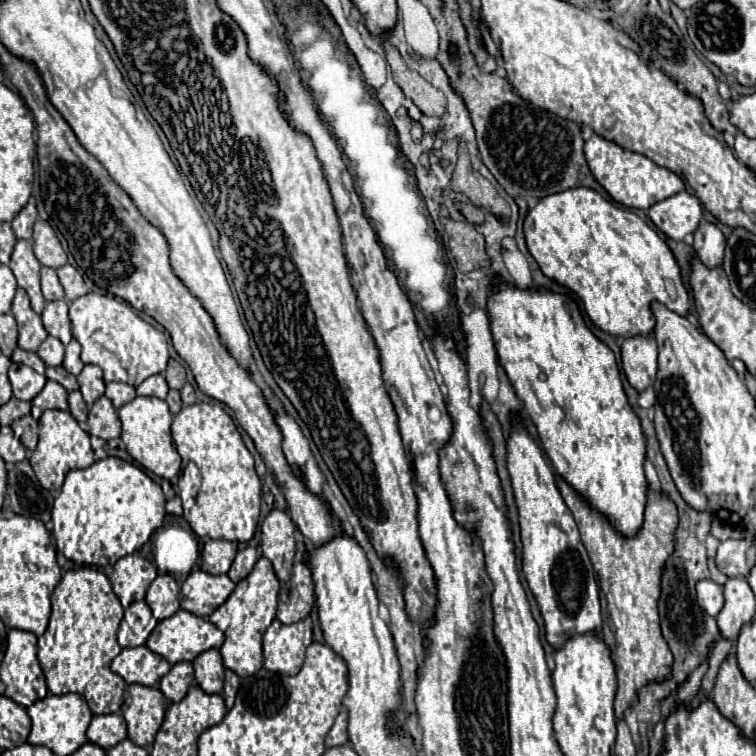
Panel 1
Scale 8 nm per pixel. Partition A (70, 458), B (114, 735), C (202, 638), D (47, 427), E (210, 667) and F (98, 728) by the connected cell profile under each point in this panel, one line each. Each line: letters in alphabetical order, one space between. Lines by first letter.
A D
B F
C
E

